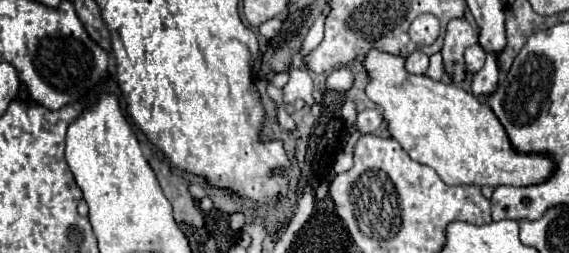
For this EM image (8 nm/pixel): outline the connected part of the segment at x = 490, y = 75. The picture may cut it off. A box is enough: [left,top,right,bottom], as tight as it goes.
[471,54,499,96]

